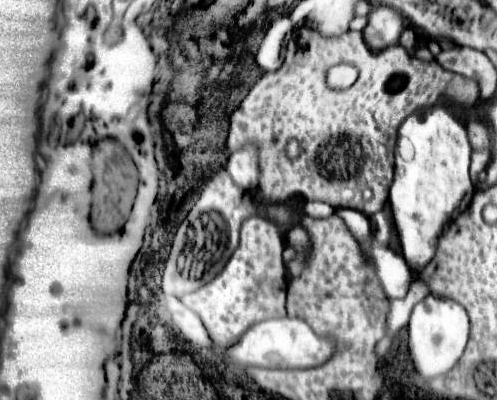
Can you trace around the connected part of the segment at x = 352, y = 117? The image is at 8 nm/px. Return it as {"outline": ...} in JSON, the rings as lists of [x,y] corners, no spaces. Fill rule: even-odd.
{"outline":[[[359,31],[345,33],[343,37],[325,39],[319,33],[313,33],[309,39],[309,47],[299,47],[299,33],[293,35],[289,41],[287,57],[283,65],[273,71],[265,73],[247,93],[247,97],[239,103],[239,107],[229,115],[229,135],[227,135],[227,149],[235,151],[245,141],[255,141],[259,147],[259,189],[269,203],[283,203],[291,197],[303,197],[307,201],[323,201],[331,207],[349,207],[365,213],[371,217],[373,213],[381,211],[387,203],[387,191],[393,181],[393,151],[397,141],[397,129],[405,117],[419,109],[433,107],[441,101],[453,101],[465,107],[471,107],[479,99],[479,87],[473,79],[461,77],[453,71],[443,69],[435,59],[421,61],[405,51],[401,45],[389,45],[379,53],[373,53],[363,35]],[[323,53],[329,53],[329,67],[335,63],[351,63],[359,69],[359,79],[345,91],[333,91],[323,81],[323,71],[327,69],[325,61],[321,59]],[[289,139],[297,139],[301,143],[301,155],[295,161],[285,157],[285,145]],[[369,187],[373,191],[373,199],[365,201],[361,197],[363,189]]]}

